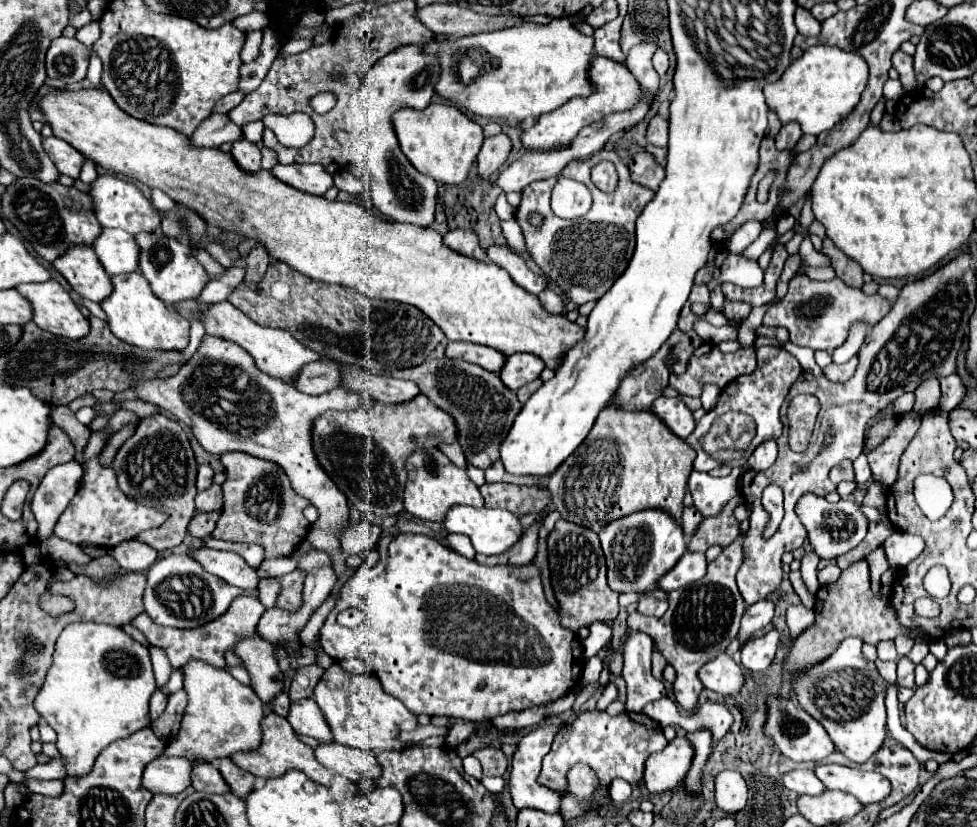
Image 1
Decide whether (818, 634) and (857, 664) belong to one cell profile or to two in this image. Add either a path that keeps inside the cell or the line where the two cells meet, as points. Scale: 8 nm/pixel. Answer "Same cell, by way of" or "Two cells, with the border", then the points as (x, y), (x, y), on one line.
Two cells, with the border (801, 671), (805, 667), (823, 662), (829, 655), (834, 653), (834, 650), (846, 638), (858, 637), (863, 640), (863, 643)

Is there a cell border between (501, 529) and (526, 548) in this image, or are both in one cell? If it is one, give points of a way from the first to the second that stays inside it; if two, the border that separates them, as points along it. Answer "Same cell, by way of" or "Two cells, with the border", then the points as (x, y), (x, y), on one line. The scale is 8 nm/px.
Two cells, with the border (477, 553), (485, 555), (503, 554), (506, 550), (511, 549), (513, 545), (516, 545), (516, 542), (519, 542), (525, 527)

